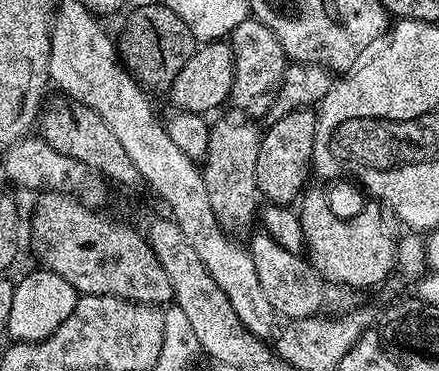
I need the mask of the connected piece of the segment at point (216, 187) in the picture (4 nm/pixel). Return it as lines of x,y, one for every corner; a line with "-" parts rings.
231,111
228,117
223,117
219,122
211,125
209,135
209,147
207,156
202,162
201,168
205,179
205,191
209,191
209,204
213,206
213,215
217,215
220,225
232,235
246,234
251,220
256,220
257,205
255,200
260,200
261,194
257,187
257,151
259,150
260,130
254,129
252,122
244,114

